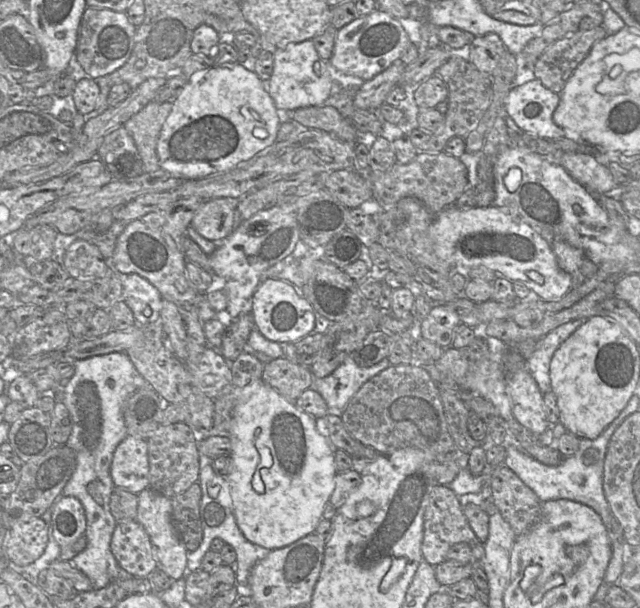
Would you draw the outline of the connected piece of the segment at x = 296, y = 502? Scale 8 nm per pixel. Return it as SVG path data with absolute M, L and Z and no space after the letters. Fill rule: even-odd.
M262 381L258 390L251 395L247 402L239 403L234 408L228 437L231 440L230 457L232 459L232 466L231 471L224 478L227 480L230 487L230 494L233 503L233 513L237 525L245 538L249 542L257 544L266 549L273 550L288 546L303 538L304 536L314 533L319 521L321 518L323 518L322 514L326 503L330 501L330 496L335 487L335 475L337 473L334 463L335 449L330 444L327 437L317 431L315 418L299 409L293 401L288 400L280 393L278 393L274 388ZM254 476L261 476L265 485L265 491L263 493L258 493L254 490L252 485Z

